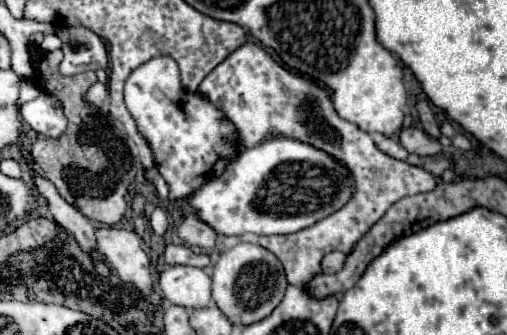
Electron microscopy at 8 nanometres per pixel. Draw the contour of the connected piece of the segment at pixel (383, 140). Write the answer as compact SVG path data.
M384 135L374 137L374 143L378 145L378 149L382 149L386 155L390 155L390 157L394 157L394 159L402 159L402 161L404 161L404 159L408 157L408 151L402 149L400 143L396 143L396 141L392 141L392 139L384 137Z

